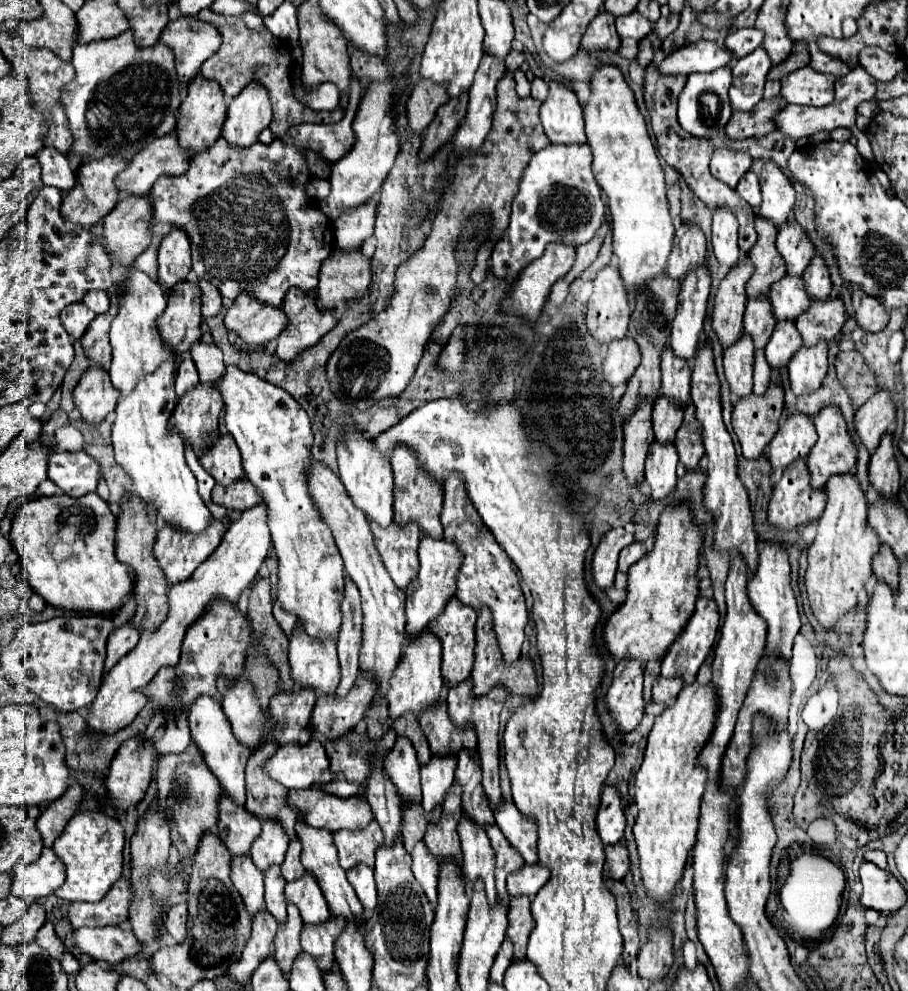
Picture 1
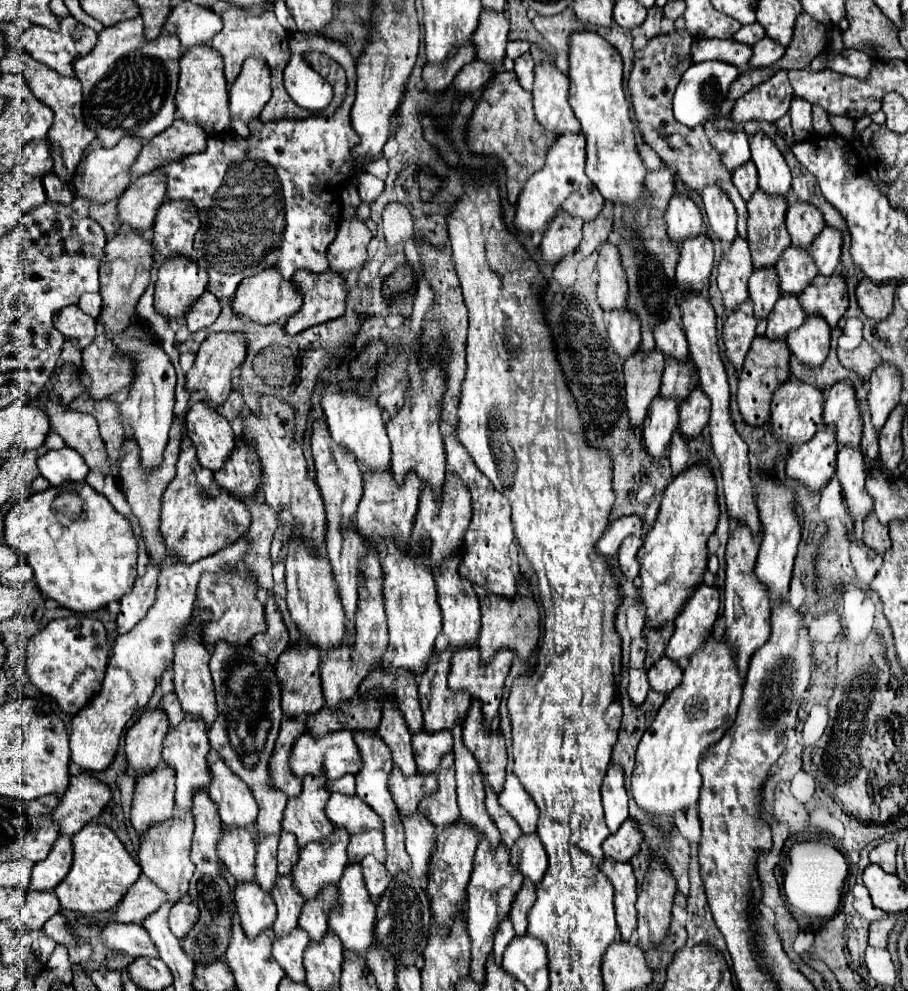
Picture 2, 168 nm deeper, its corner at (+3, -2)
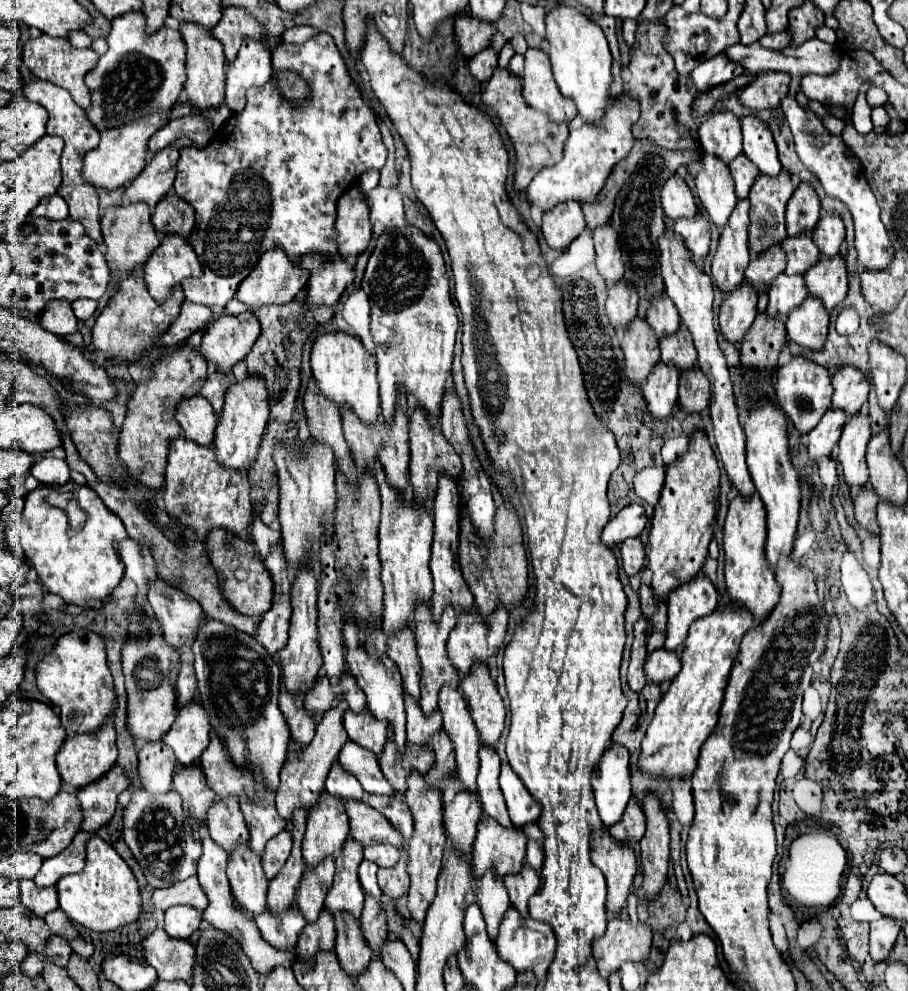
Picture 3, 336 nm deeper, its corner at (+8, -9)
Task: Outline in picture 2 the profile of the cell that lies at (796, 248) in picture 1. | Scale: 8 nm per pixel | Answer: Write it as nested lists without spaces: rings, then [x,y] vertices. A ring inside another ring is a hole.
[[[797,201],[787,209],[785,227],[791,237],[791,245],[807,251],[815,241],[815,237],[823,231],[825,221],[823,215],[813,205]]]

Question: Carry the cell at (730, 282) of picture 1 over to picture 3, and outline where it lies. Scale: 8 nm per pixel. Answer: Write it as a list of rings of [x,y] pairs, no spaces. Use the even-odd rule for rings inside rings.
[[[738,200],[720,234],[718,250],[712,258],[712,276],[722,292],[734,290],[744,280],[744,270],[750,262],[748,254],[748,210],[750,200]]]

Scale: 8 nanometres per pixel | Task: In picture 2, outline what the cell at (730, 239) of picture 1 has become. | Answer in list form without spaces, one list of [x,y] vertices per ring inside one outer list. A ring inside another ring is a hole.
[[[705,187],[701,197],[715,237],[723,247],[729,247],[737,237],[737,211],[733,203],[727,199],[727,195],[723,195],[723,191],[715,187]]]

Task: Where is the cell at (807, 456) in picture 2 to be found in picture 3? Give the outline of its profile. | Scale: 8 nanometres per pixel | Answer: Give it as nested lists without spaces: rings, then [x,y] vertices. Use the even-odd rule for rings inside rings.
[[[830,408],[818,426],[808,432],[808,454],[812,460],[818,460],[822,456],[830,456],[834,444],[840,440],[842,428],[848,420],[848,414],[844,410]]]

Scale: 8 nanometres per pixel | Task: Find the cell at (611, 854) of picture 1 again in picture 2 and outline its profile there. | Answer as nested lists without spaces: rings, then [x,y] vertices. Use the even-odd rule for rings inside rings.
[[[627,819],[627,823],[623,823],[623,827],[619,827],[619,831],[615,835],[609,835],[605,839],[603,853],[607,859],[627,863],[627,861],[631,861],[631,857],[635,857],[639,853],[641,833],[637,831],[635,825],[637,823],[633,819]]]

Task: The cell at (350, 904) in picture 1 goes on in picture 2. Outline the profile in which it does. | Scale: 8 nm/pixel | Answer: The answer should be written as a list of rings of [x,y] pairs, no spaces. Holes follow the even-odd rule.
[[[303,779],[303,791],[299,799],[287,803],[283,815],[283,831],[289,831],[297,837],[299,849],[313,841],[325,841],[335,827],[323,815],[323,803],[327,803],[325,791],[327,779]]]

